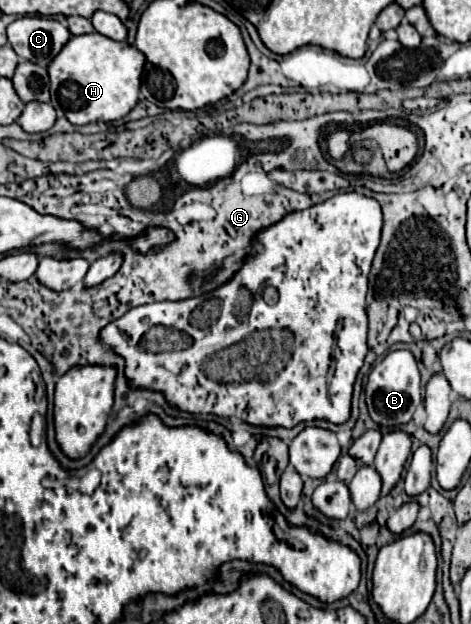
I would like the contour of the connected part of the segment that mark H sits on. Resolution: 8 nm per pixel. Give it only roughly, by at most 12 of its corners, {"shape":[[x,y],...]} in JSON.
{"shape":[[99,32],[49,64],[71,124],[115,122],[139,102],[145,56]]}

